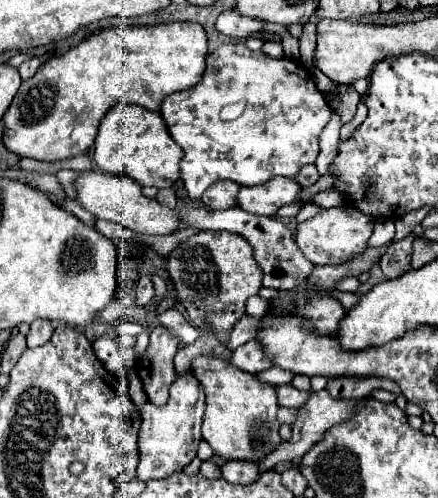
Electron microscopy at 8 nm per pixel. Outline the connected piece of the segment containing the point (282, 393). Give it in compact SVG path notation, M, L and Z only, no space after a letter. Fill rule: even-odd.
M290 384L278 386L278 404L286 406L286 408L299 408L306 403L306 396L310 396L310 392L300 392Z

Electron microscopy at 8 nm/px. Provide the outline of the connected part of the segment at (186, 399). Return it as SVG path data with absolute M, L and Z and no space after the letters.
M192 372L178 374L174 386L170 388L170 398L166 406L142 406L140 416L140 432L138 432L138 446L140 446L140 464L138 464L138 478L148 480L164 480L174 472L180 472L188 466L198 450L198 442L202 440L200 424L204 416L204 390L200 382L192 376Z

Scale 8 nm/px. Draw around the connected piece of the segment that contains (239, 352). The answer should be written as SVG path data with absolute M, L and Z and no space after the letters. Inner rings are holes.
M250 340L250 342L242 344L240 348L236 348L230 362L234 366L238 366L240 370L248 370L250 374L258 374L272 366L272 360L264 354L262 344L256 340Z

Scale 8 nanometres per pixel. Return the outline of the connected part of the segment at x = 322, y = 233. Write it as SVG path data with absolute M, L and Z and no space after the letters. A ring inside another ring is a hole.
M342 204L338 208L322 210L314 218L298 224L296 242L298 242L300 250L304 252L304 256L316 266L342 264L366 250L366 242L372 236L372 230L374 230L372 216L366 216L360 210L354 210L352 206Z

